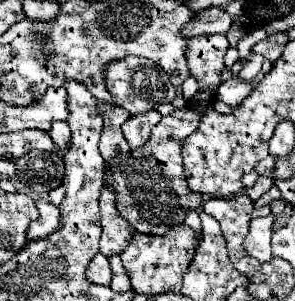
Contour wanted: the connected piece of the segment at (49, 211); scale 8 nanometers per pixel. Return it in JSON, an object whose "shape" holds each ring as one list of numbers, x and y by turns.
{"shape":[[37,199,35,205,37,205,41,217,35,223,31,223,29,233,27,233,29,241,33,241,37,237,47,237,59,227,59,209,57,209,57,205,53,205,51,201,45,201,45,199]]}

